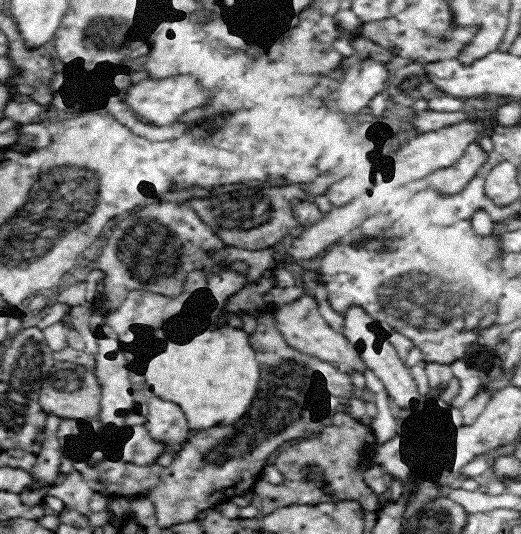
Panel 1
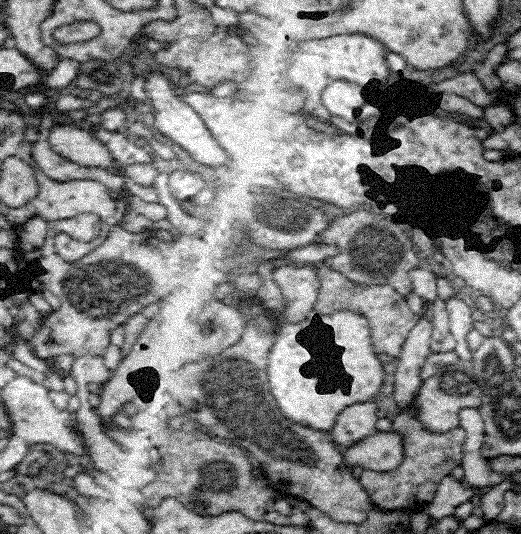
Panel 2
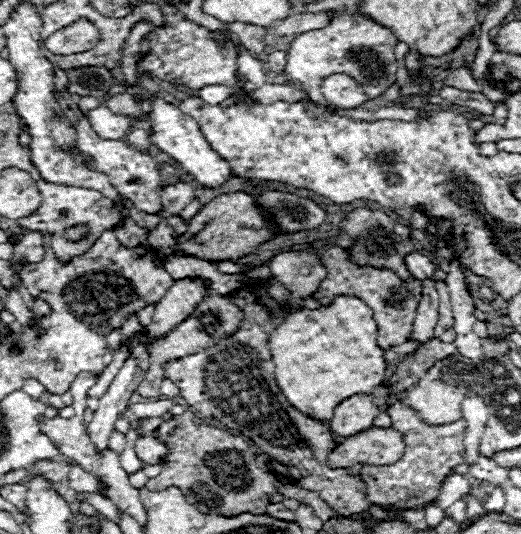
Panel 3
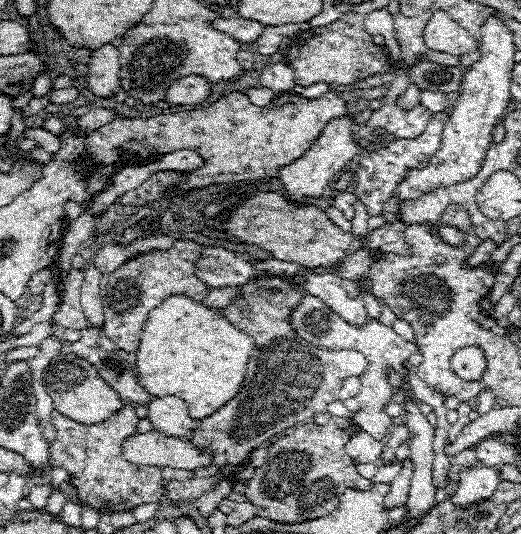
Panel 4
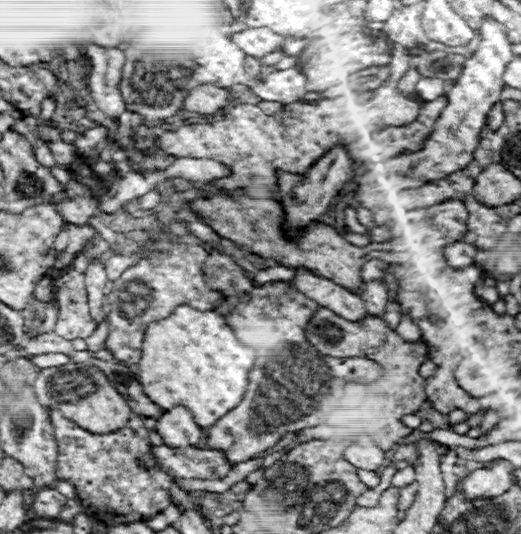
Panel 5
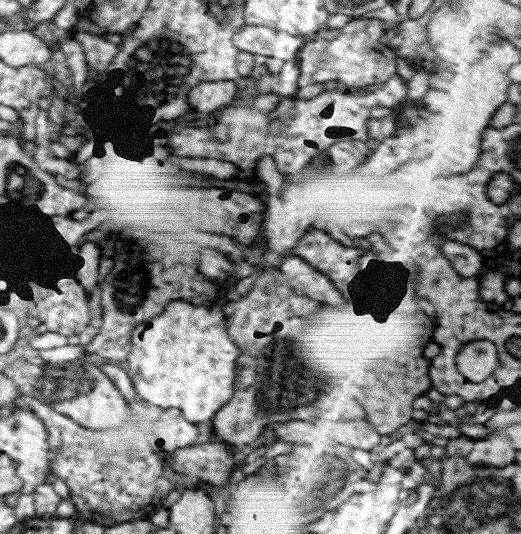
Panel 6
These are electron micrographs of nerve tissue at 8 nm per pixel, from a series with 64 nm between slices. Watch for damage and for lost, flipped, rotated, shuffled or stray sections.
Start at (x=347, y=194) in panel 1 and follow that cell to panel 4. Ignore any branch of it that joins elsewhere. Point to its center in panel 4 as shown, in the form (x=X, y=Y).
(x=345, y=201)

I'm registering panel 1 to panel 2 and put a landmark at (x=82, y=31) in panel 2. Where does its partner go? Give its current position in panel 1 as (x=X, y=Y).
(x=433, y=35)

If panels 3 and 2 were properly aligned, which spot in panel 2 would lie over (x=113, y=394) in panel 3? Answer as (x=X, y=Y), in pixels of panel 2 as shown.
(x=118, y=386)

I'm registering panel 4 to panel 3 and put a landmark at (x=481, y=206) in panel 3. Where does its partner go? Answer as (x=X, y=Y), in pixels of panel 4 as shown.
(x=39, y=206)

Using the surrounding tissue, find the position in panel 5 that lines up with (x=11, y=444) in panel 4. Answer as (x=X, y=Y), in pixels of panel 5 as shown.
(x=16, y=454)

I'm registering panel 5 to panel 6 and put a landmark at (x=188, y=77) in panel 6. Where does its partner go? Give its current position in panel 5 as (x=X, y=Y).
(x=195, y=80)

